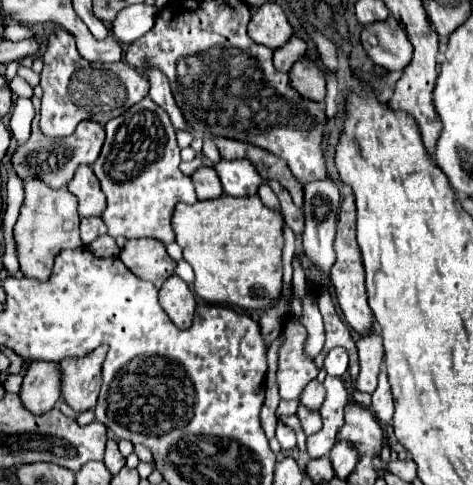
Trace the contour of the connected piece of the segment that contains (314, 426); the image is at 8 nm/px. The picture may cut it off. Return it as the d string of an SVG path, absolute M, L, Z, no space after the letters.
M300 404L300 408L298 408L298 418L300 418L302 430L304 430L306 436L312 436L312 434L316 434L316 432L322 428L320 414L318 414L318 412L308 412L302 404Z

